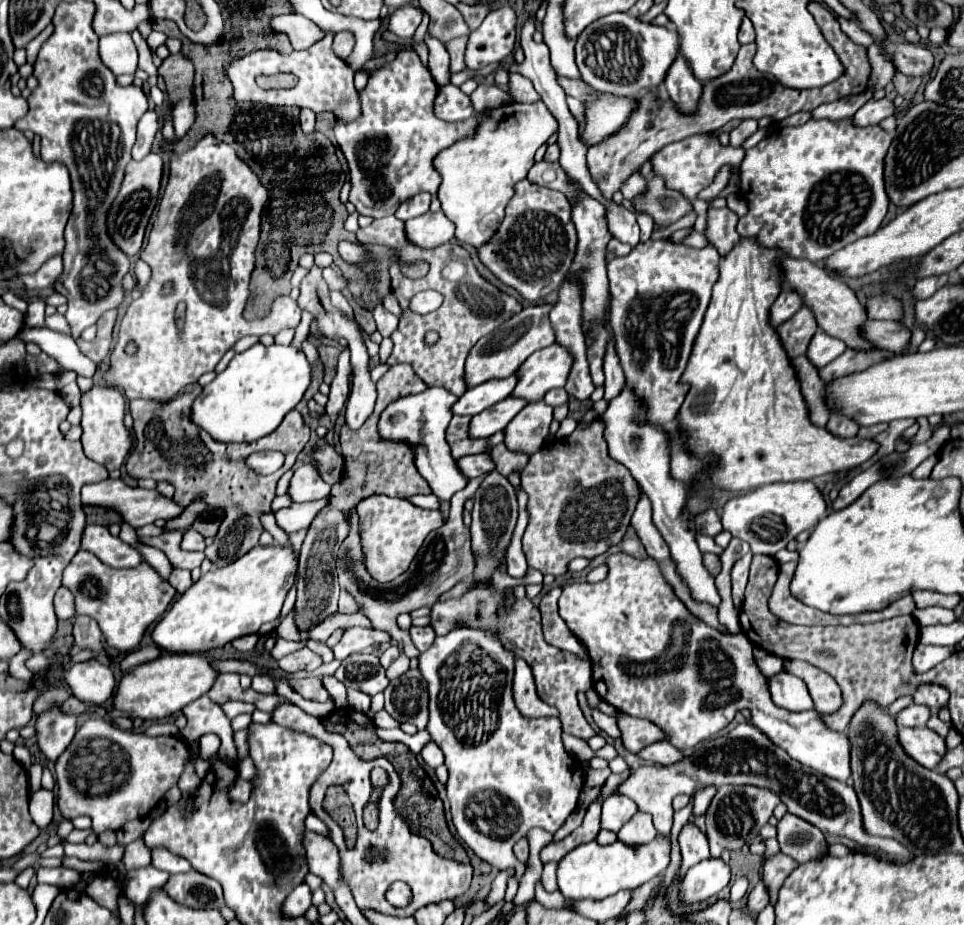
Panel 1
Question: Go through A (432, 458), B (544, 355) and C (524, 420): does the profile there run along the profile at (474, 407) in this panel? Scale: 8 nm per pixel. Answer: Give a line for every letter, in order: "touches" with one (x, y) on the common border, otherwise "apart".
A: touches (453, 405)
B: touches (516, 383)
C: apart

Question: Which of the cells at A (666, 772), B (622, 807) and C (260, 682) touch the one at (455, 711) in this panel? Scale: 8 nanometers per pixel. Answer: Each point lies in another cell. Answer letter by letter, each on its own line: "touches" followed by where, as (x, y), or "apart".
A: apart
B: apart
C: apart

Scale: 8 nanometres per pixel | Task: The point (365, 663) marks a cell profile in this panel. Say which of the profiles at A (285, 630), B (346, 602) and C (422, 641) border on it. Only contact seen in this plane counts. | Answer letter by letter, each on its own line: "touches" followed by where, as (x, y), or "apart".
A: apart
B: apart
C: apart

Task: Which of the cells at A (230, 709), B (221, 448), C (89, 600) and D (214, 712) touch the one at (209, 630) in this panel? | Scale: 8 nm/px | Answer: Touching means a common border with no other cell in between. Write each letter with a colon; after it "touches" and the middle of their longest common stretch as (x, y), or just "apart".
A: apart
B: touches (236, 558)
C: touches (166, 612)
D: apart

